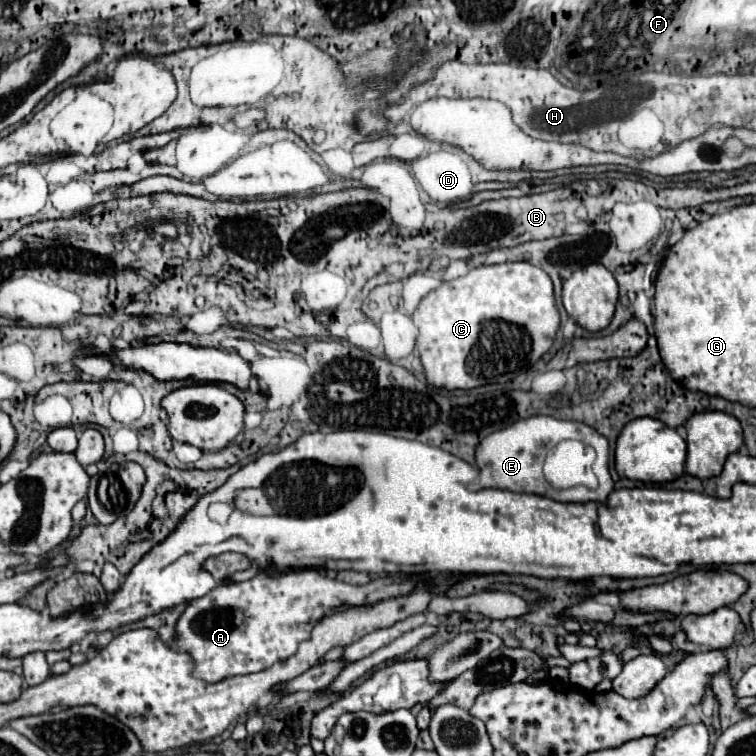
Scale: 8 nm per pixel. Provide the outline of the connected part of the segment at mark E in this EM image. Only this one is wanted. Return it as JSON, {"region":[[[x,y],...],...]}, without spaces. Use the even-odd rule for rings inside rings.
{"region":[[[545,415],[519,419],[513,425],[483,437],[481,443],[475,447],[475,465],[479,467],[479,477],[471,483],[471,489],[491,489],[491,487],[495,487],[495,489],[509,489],[509,491],[515,491],[515,493],[537,493],[537,477],[543,477],[543,471],[541,471],[543,459],[545,459],[547,451],[563,439],[579,439],[581,443],[591,445],[597,451],[593,473],[599,479],[599,487],[595,491],[589,491],[585,487],[567,489],[565,491],[567,503],[587,503],[587,501],[605,503],[609,493],[613,491],[613,481],[611,481],[611,475],[609,475],[609,467],[607,467],[607,459],[609,459],[607,439],[585,423],[563,421],[563,419],[545,417]]]}

